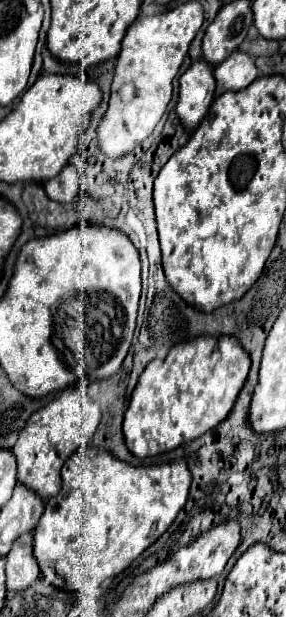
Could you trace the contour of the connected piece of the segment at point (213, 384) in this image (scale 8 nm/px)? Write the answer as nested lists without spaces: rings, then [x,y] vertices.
[[[233,338],[177,344],[165,358],[149,362],[139,376],[123,418],[123,436],[131,454],[147,458],[169,452],[217,426],[231,412],[247,380],[249,366],[249,354]]]

